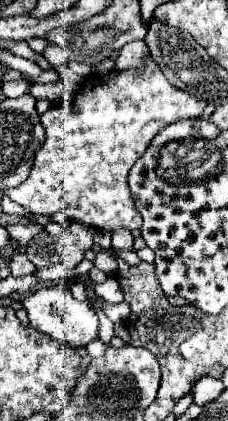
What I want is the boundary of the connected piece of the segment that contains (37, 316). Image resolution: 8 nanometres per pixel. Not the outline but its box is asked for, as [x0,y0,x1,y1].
[22,283,98,347]

